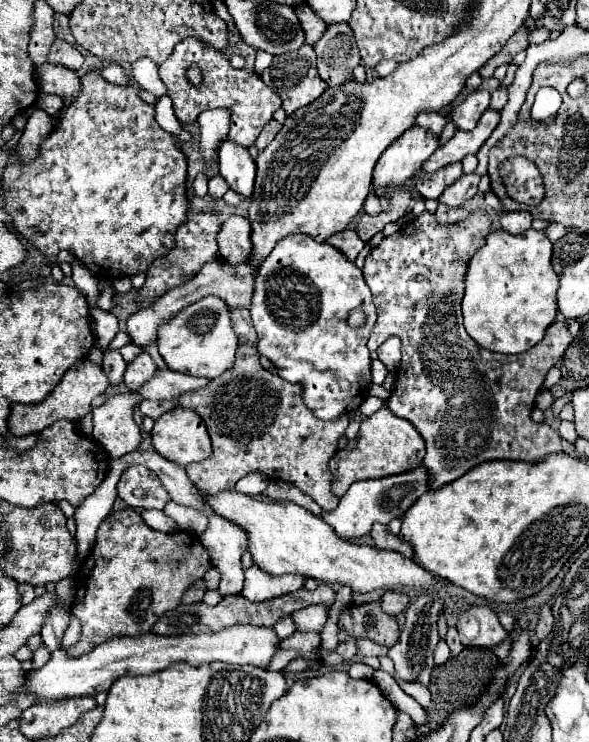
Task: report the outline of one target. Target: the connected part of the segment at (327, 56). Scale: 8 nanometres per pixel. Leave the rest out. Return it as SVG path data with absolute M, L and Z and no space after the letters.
M348 23L326 27L322 39L314 45L318 75L328 87L340 87L354 79L352 71L360 65L360 53Z

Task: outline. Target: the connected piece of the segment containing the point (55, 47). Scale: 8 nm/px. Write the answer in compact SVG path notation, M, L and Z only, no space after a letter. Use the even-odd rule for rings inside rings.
M54 39L52 47L50 47L50 53L48 53L48 63L64 65L68 69L78 71L84 63L84 55L76 47L72 47L70 43L66 43L62 39Z

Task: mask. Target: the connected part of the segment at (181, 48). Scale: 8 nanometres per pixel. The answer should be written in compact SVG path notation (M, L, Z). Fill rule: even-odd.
M188 37L180 41L174 53L160 65L160 79L168 89L168 97L174 103L174 113L180 123L196 123L198 115L206 109L228 109L230 111L230 139L238 145L250 147L264 125L272 119L274 111L282 107L282 99L264 85L258 73L248 69L232 69L228 57L204 43L202 39ZM190 65L198 65L202 71L202 83L192 85L186 77Z

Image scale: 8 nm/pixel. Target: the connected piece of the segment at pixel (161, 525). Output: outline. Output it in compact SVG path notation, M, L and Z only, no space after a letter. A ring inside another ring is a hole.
M150 509L150 511L142 511L142 517L146 519L146 523L150 527L154 527L156 531L164 531L164 533L172 533L178 529L178 525L164 515L164 511L158 511L158 509Z

